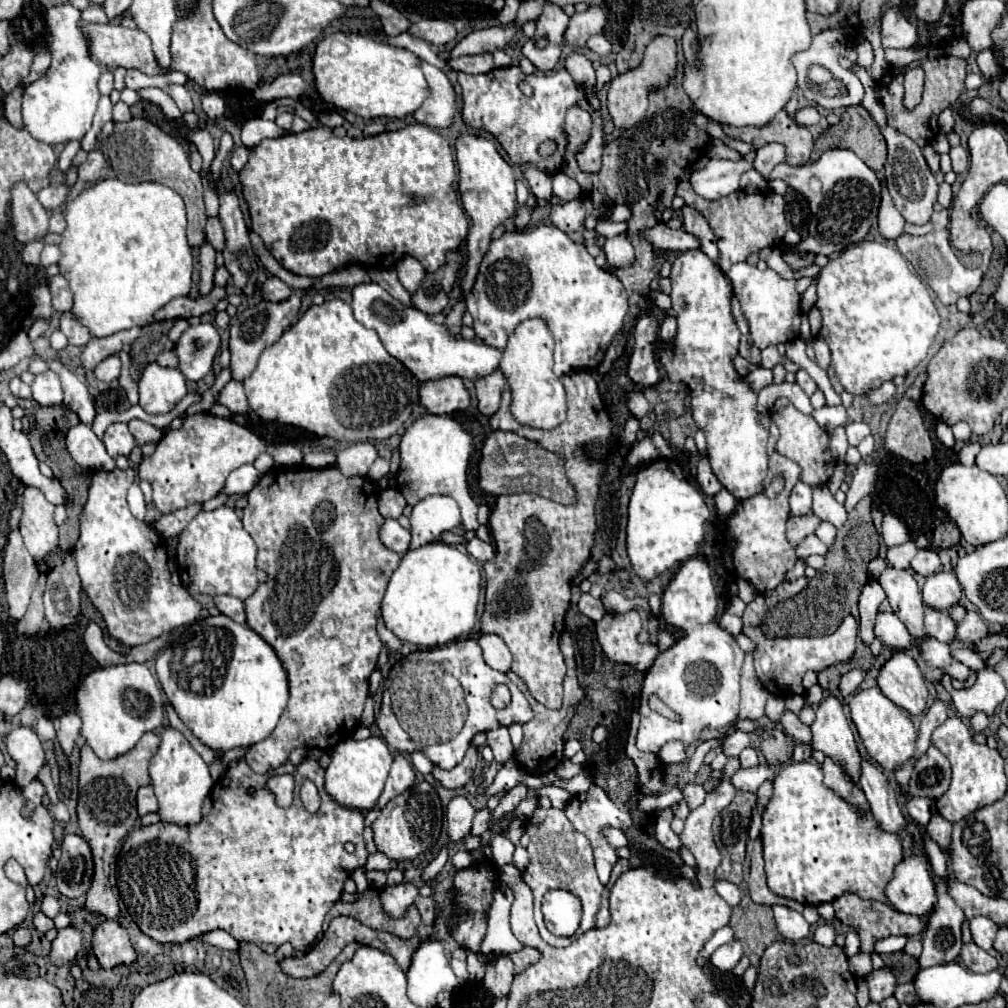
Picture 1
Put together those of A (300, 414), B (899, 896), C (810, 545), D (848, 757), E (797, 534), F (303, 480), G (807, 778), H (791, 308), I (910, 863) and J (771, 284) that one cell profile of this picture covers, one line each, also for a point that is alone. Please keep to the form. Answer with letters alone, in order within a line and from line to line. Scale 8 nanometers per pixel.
A
B I
C
D
E
F
G
H J

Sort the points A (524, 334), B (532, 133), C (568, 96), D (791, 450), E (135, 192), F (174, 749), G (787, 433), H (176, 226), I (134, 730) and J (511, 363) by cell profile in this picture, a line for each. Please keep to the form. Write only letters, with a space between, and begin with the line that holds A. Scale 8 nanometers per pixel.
A J
B C
D G
E H
F
I

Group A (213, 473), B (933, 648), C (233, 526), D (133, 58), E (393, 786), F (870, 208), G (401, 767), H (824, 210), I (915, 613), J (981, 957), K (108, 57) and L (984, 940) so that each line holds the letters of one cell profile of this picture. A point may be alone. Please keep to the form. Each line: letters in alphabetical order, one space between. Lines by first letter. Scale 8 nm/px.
A
B
C
D K
E G
F H
I
J
L

